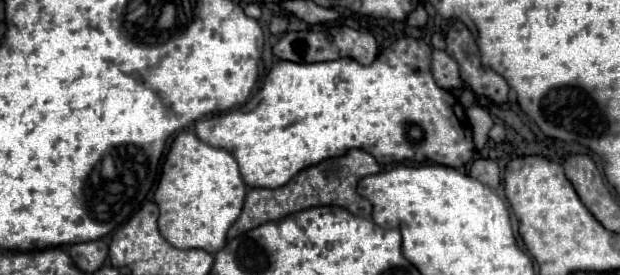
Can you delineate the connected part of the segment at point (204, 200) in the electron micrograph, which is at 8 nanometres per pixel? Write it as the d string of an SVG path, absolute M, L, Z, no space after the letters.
M179 133L163 163L163 173L155 189L155 203L159 205L159 231L177 249L205 249L215 255L225 245L227 229L235 223L243 209L247 185L241 179L237 161L225 149L215 149L203 143L195 133Z

